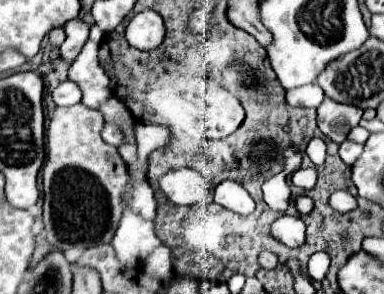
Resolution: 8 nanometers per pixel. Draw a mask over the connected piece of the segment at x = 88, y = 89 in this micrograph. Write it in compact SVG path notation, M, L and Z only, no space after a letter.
M95 25L91 27L91 33L93 31L95 31L95 35L89 35L83 51L77 55L77 59L69 67L69 79L73 79L81 87L81 91L83 91L81 101L87 107L97 107L101 101L105 101L111 95L109 77L97 59L97 49L101 45L103 33L97 35L99 29Z

